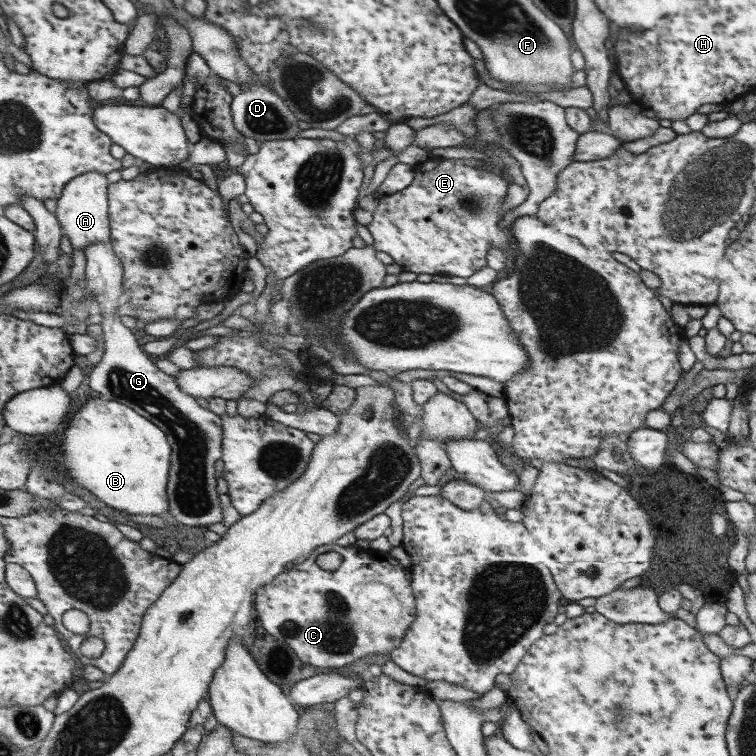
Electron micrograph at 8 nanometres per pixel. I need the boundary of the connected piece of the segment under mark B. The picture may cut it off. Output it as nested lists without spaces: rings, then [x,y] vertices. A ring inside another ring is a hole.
[[[94,397],[88,402],[88,406],[81,408],[72,420],[69,427],[63,433],[64,456],[60,462],[51,462],[55,467],[64,462],[70,476],[78,480],[78,484],[90,488],[90,494],[98,494],[104,502],[118,510],[128,510],[130,514],[164,514],[172,512],[169,496],[169,482],[173,469],[173,443],[169,434],[162,430],[153,419],[146,418],[141,411],[116,400],[104,397]]]

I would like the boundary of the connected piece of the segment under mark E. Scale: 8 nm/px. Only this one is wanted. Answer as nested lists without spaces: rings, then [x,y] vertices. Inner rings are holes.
[[[455,159],[419,163],[415,167],[415,174],[412,184],[401,192],[380,195],[372,222],[367,225],[373,236],[373,247],[376,250],[390,254],[394,262],[404,271],[468,278],[488,264],[490,248],[496,247],[503,251],[508,248],[508,244],[497,243],[508,242],[506,234],[500,232],[500,228],[494,228],[504,216],[502,202],[508,192],[506,180],[502,180],[492,172],[486,172],[486,167],[483,170],[476,170],[472,166],[466,166],[462,160]]]

